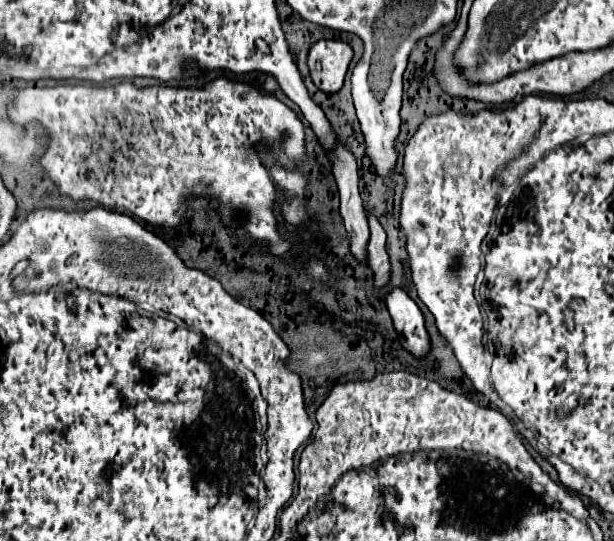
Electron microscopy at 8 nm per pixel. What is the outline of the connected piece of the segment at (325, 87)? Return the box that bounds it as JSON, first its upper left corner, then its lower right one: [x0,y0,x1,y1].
[308,41,352,93]

